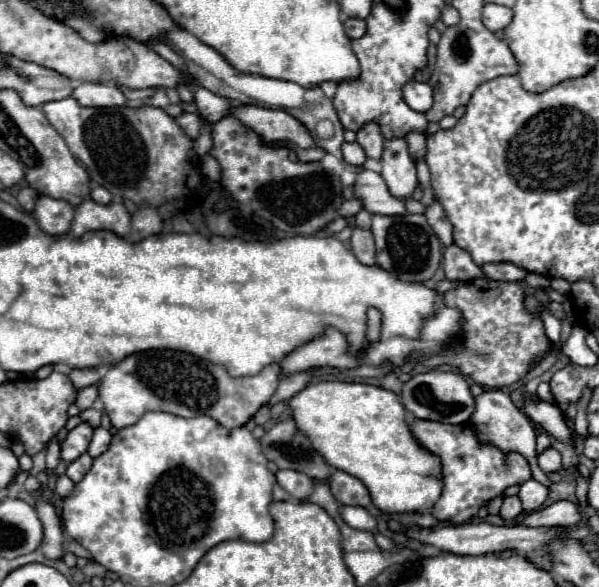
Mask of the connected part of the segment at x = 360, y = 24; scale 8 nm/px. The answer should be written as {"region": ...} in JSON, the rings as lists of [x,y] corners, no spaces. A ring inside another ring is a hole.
{"region":[[[346,18],[346,20],[344,20],[344,30],[346,30],[348,38],[362,38],[362,34],[366,34],[368,26],[366,26],[366,20]]]}

